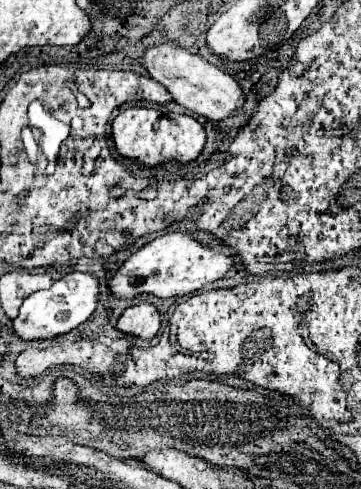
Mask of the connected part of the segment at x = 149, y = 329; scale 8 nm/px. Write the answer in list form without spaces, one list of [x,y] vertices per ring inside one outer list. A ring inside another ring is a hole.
[[[138,302],[122,312],[116,326],[118,326],[118,330],[122,330],[126,334],[134,334],[144,340],[150,340],[160,330],[158,308],[152,302]]]

